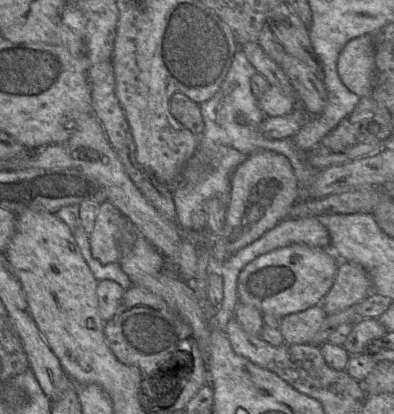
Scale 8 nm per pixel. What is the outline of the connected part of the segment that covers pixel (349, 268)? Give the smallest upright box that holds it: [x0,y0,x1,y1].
[321,261,373,315]

